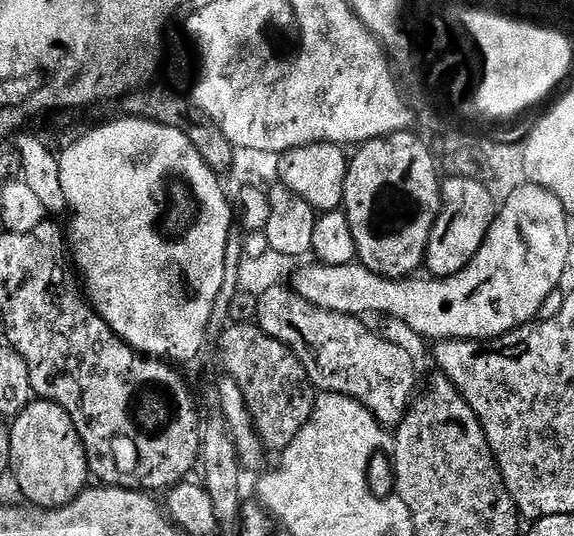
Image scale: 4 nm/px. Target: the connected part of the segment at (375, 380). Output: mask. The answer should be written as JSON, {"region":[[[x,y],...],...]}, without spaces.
{"region":[[[279,284],[258,296],[255,321],[263,332],[271,335],[271,339],[279,339],[279,343],[286,345],[297,356],[299,363],[303,363],[307,371],[309,382],[318,390],[342,393],[355,399],[367,407],[373,418],[387,429],[396,428],[405,418],[411,404],[411,396],[415,391],[413,388],[417,385],[417,369],[413,366],[413,357],[403,346],[396,345],[385,337],[376,337],[364,325],[361,317],[351,317],[347,313],[336,313],[323,307],[315,307],[315,303],[307,303],[307,299],[303,299],[292,287]]]}

